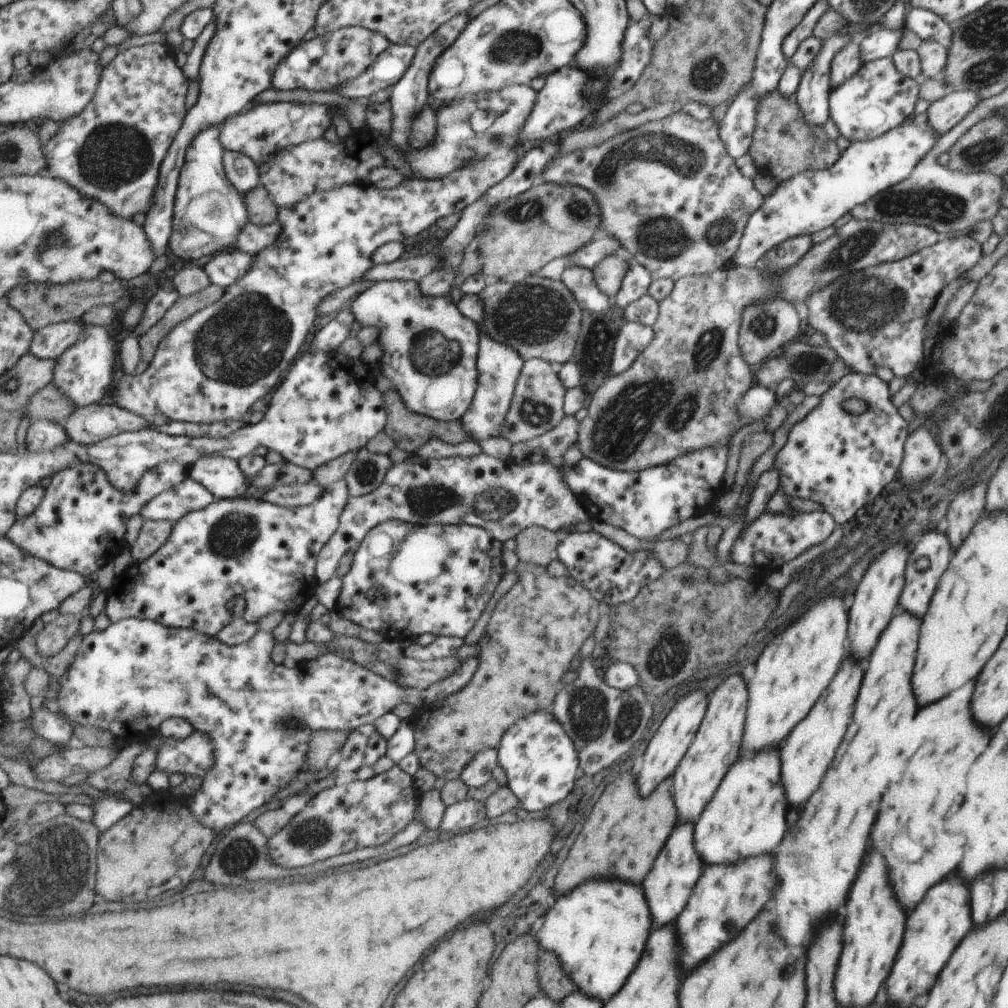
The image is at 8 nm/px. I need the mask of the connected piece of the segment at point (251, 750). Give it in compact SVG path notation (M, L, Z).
M138 617L122 619L101 632L92 631L84 636L73 664L59 680L60 712L81 726L108 731L122 751L133 743L152 739L169 718L189 720L195 731L213 740L215 748L215 766L202 778L201 787L189 805L197 822L220 832L231 828L232 824L236 826L251 812L267 804L275 792L295 780L297 773L305 769L310 734L314 730L355 731L363 725L374 724L400 702L408 702L419 709L425 703L449 698L466 688L480 665L478 657L467 657L454 675L419 690L387 680L333 652L316 655L315 660L311 660L312 666L290 669L271 660L273 648L275 638L271 632L259 631L248 643L228 646L216 637L195 630L167 628L161 622Z

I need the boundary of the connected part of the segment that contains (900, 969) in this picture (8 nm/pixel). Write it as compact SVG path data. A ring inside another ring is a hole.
M955 874L937 882L929 896L921 898L921 904L913 908L909 914L909 932L905 932L905 948L897 952L897 964L893 964L893 976L889 976L887 996L891 1002L901 1006L911 1004L911 1000L923 992L927 992L935 982L935 972L945 966L945 960L953 952L953 944L965 936L971 928L969 918L969 888Z

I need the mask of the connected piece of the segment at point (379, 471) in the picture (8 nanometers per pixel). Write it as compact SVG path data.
M367 448L361 449L344 478L351 498L379 489L393 465L389 456L369 452Z

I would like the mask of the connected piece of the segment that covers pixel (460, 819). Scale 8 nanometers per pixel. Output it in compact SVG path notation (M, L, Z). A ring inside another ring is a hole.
M467 798L445 808L439 828L445 832L463 833L484 822L485 818L488 818L486 801Z

